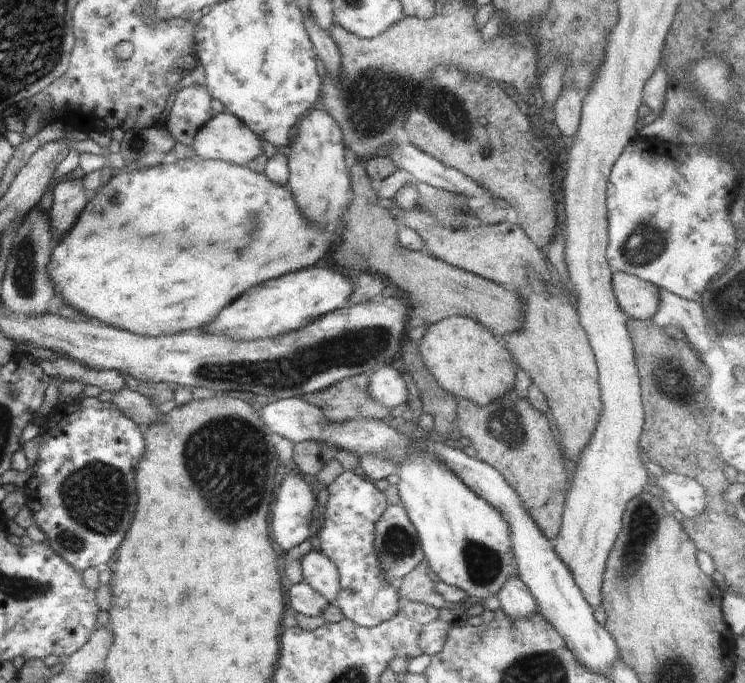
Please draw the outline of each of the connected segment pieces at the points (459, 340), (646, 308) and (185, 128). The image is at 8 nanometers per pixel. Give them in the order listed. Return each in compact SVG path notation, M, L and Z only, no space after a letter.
M451 316L429 325L418 344L422 360L438 384L446 392L482 408L490 406L498 398L504 398L514 386L514 374L518 366L500 341L478 321L464 316Z
M613 273L613 291L620 310L633 320L651 319L660 306L658 287L634 275Z
M204 85L184 87L177 93L164 125L176 143L192 145L196 132L214 115L210 102Z

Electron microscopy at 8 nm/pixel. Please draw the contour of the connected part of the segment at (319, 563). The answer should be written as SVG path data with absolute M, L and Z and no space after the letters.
M311 549L300 560L303 582L311 586L318 594L322 594L328 603L334 603L340 590L340 578L334 562L322 552Z

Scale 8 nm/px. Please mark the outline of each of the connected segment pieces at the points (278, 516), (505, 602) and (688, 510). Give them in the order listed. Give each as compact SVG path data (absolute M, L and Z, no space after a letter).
M296 470L288 473L276 493L274 503L270 509L269 526L271 537L276 540L276 544L279 544L284 551L289 551L310 538L315 530L314 522L312 521L312 510L314 510L314 505L317 504L317 501L312 487L307 477Z
M508 578L506 584L497 592L501 609L510 620L528 620L538 614L536 600L526 584L519 578Z
M667 472L664 476L651 481L664 490L666 497L676 507L677 515L682 519L694 518L706 510L706 496L704 488L697 480L683 474Z

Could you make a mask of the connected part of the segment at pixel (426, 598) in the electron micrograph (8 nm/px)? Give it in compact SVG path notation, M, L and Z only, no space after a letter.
M423 563L418 568L414 568L410 574L401 578L397 583L401 603L418 602L418 604L426 604L436 610L447 605L442 596L434 592L434 581L430 579L428 572L428 565Z

